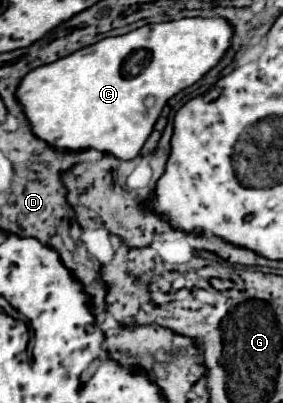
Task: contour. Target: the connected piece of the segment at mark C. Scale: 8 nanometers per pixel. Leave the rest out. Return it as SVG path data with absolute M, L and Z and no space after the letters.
M181 18L163 24L147 24L115 38L103 38L97 44L81 48L53 64L31 70L17 88L17 100L23 104L33 124L33 134L53 148L61 150L99 150L121 160L135 158L169 98L199 82L229 50L235 34L227 18Z

